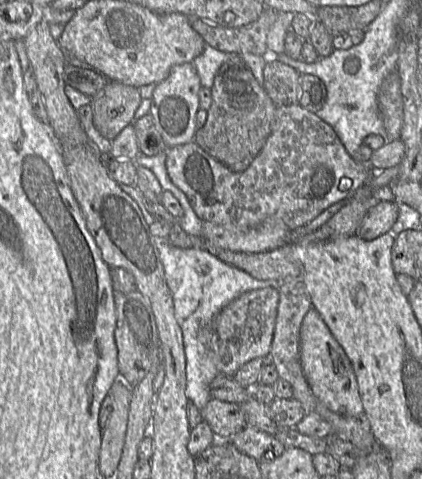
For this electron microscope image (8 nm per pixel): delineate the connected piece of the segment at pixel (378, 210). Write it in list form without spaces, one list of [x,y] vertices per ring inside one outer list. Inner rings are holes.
[[[379,201],[364,217],[356,235],[363,240],[371,241],[386,234],[398,218],[398,204],[394,201]]]

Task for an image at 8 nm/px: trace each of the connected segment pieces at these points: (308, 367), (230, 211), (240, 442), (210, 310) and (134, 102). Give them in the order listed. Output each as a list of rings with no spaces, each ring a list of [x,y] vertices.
[[[313,307],[306,313],[300,328],[300,361],[312,393],[329,410],[351,417],[364,416],[352,364],[318,311]]]
[[[298,103],[276,107],[269,137],[249,167],[242,172],[231,171],[206,153],[194,140],[169,147],[166,156],[169,178],[187,196],[197,217],[229,230],[247,230],[261,224],[270,216],[277,216],[290,230],[302,231],[300,228],[332,204],[351,199],[354,192],[367,183],[371,169],[370,163],[357,162],[348,154],[328,123]]]
[[[248,426],[233,435],[229,441],[238,451],[258,462],[271,461],[286,450],[273,435]]]
[[[157,240],[156,245],[164,268],[166,283],[172,296],[175,317],[183,336],[186,357],[185,393],[189,402],[201,410],[211,399],[210,383],[220,374],[213,361],[213,323],[216,316],[226,305],[241,294],[266,287],[279,289],[280,282],[273,279],[258,280],[253,278],[245,271],[226,264],[204,249],[178,248],[168,243],[168,240]]]
[[[108,81],[94,97],[91,97],[93,125],[109,141],[113,141],[129,124],[133,124],[134,115],[142,101],[139,89],[117,81]]]

